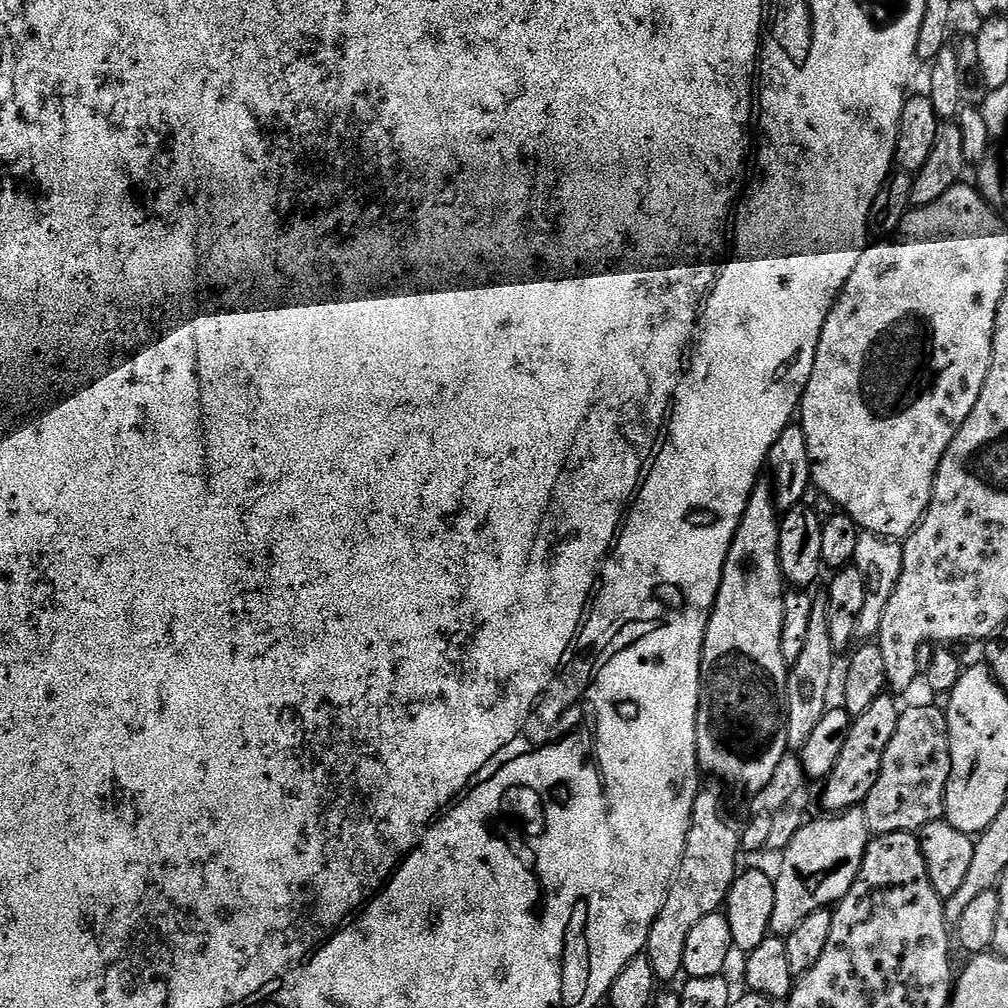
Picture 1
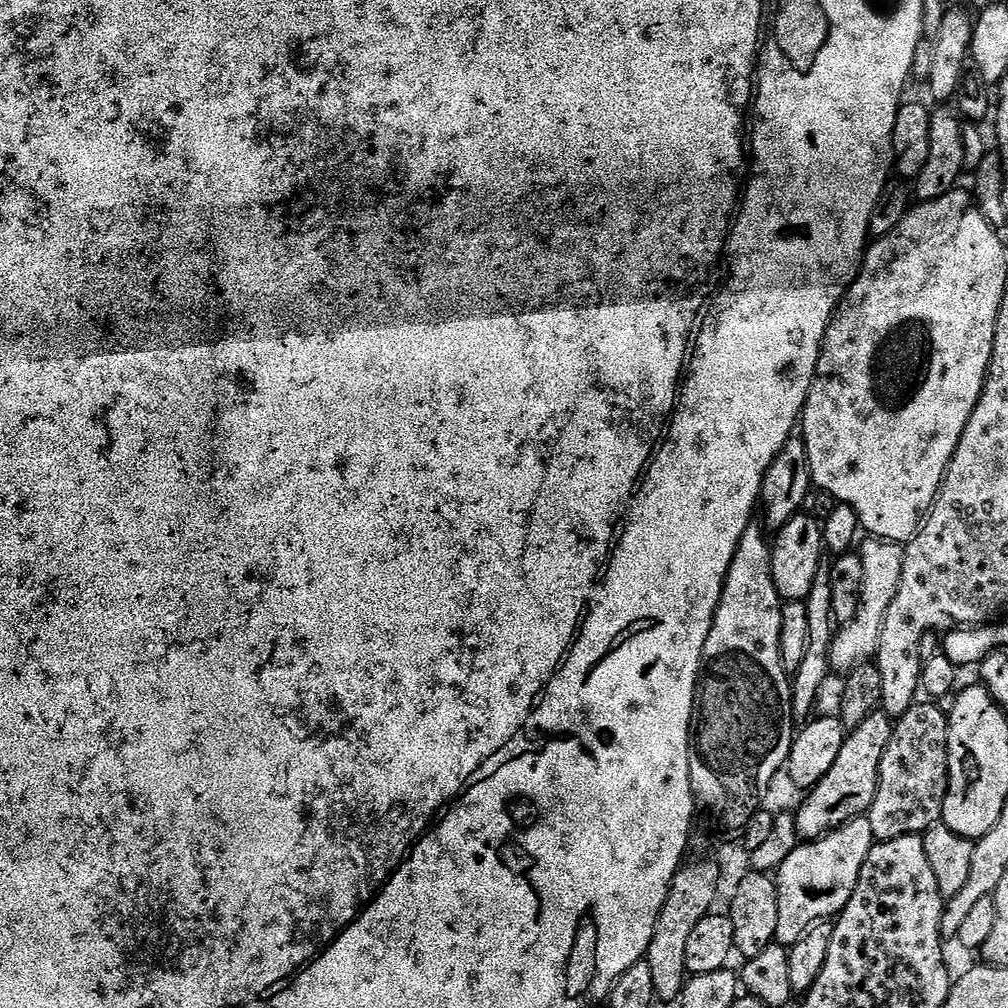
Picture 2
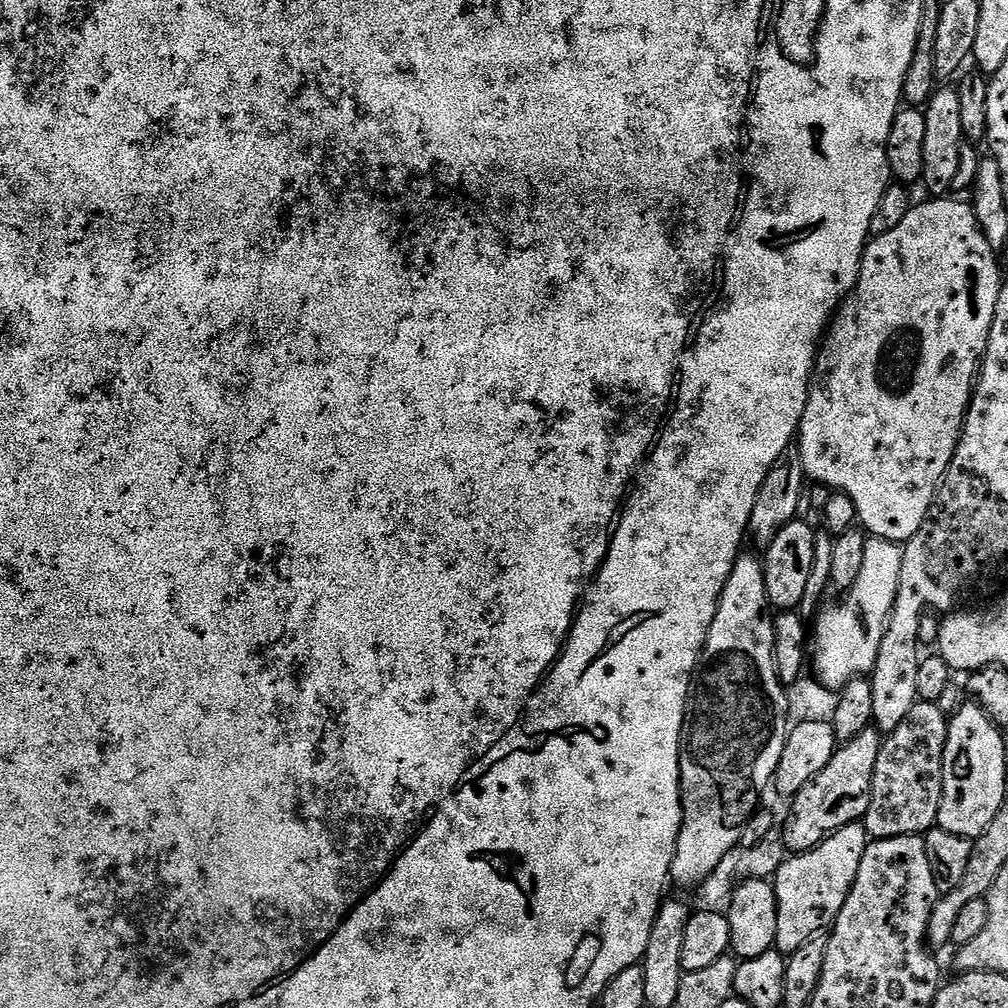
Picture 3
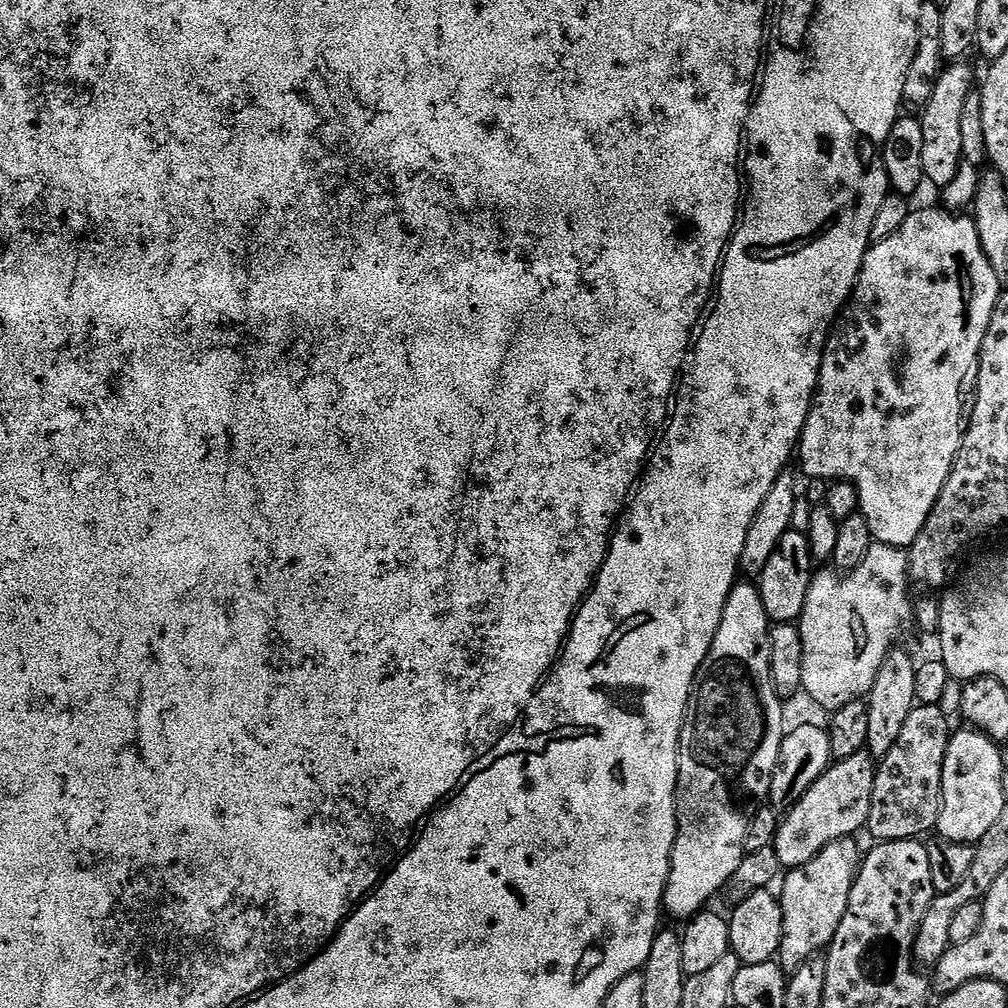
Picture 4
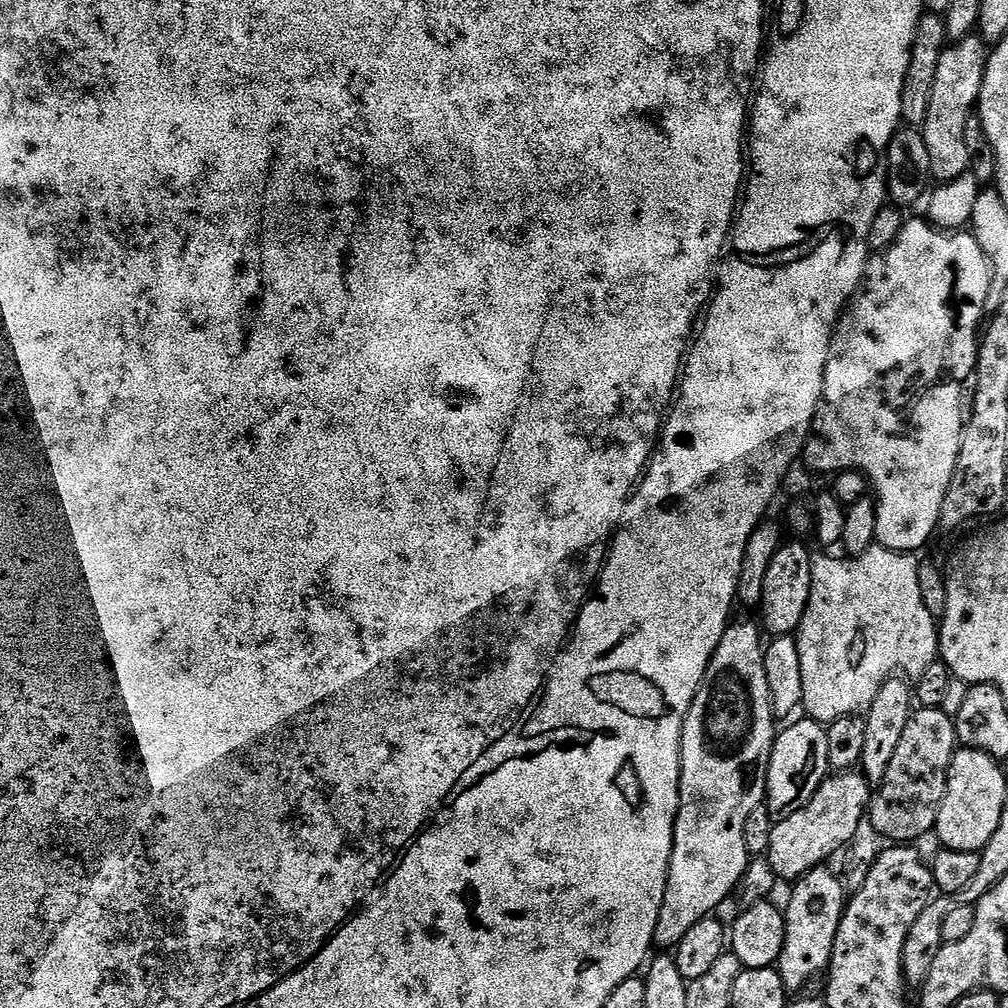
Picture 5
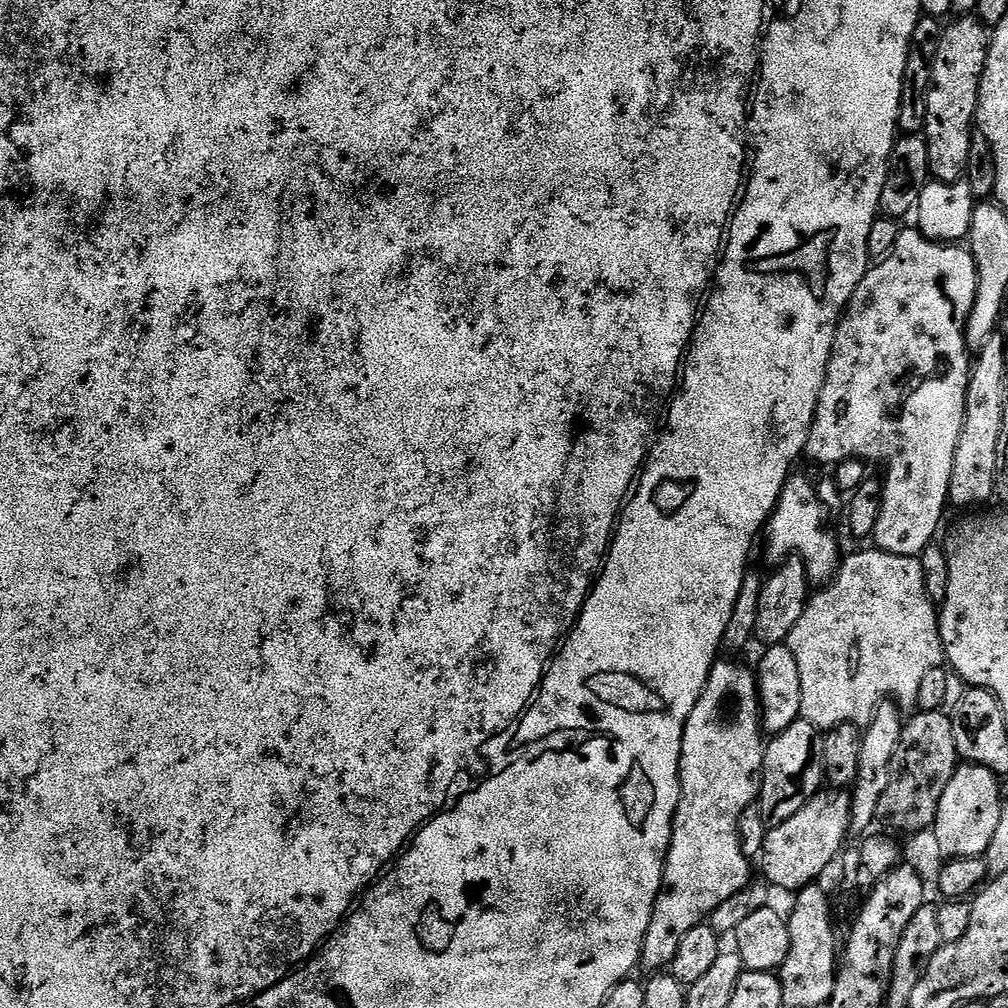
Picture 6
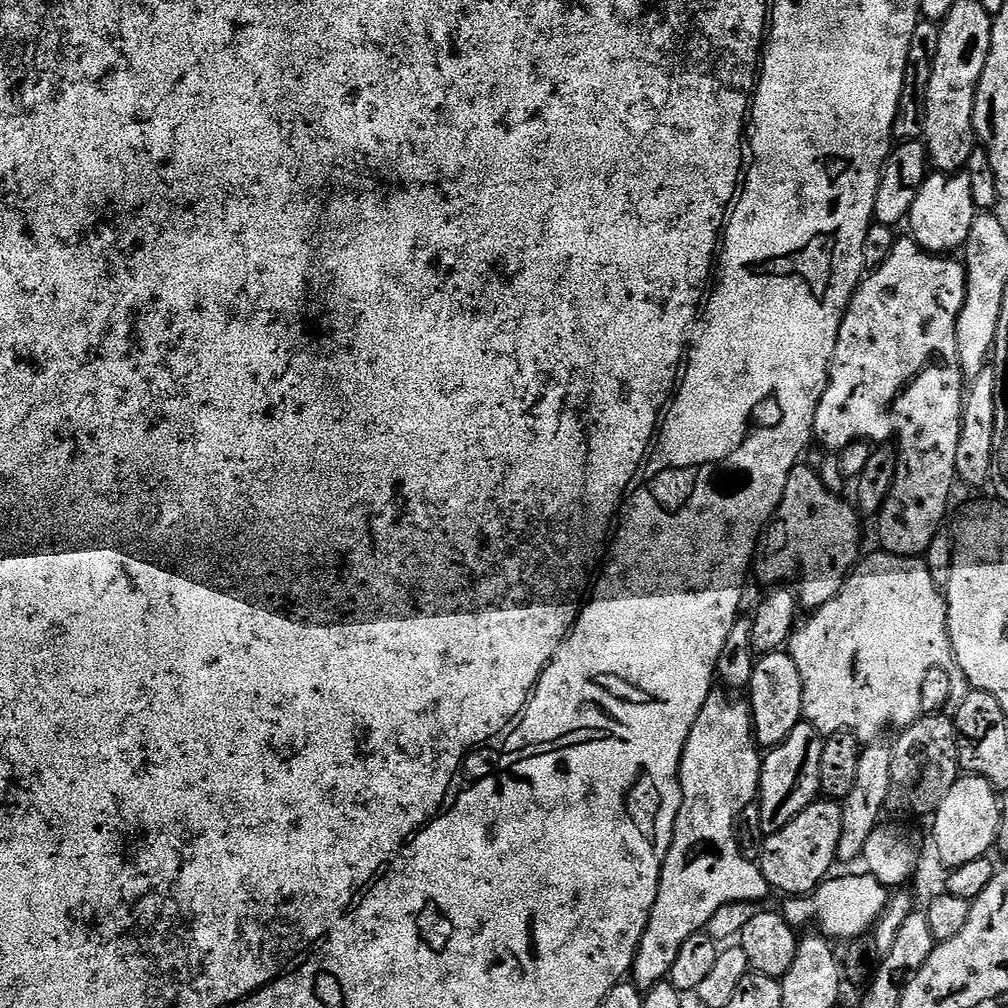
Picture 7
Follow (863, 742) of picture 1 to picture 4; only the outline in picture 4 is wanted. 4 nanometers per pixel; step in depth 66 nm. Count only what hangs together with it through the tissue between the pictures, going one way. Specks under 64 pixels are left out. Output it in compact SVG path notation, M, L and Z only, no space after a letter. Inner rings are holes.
M867 750L854 754L851 758L835 761L820 775L818 782L814 782L814 786L810 786L810 790L802 794L799 802L787 809L780 821L780 828L776 831L774 845L781 869L806 866L806 862L826 850L826 846L855 837L855 832L867 825L877 767L877 761Z

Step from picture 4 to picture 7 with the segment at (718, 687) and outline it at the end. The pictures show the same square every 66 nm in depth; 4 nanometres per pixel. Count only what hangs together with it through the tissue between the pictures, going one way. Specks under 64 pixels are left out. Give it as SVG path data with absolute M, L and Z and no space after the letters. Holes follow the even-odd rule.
M713 690L698 714L698 722L686 738L684 753L680 759L680 809L674 822L672 845L662 866L658 898L654 898L654 910L650 910L650 922L642 934L642 942L636 951L636 960L632 963L631 983L641 990L653 988L656 984L668 980L668 971L682 950L682 942L695 932L707 929L710 918L727 904L756 904L770 895L766 878L759 863L752 864L742 851L740 841L736 839L736 818L747 804L757 799L760 789L760 769L762 752L756 743L752 731L752 706L747 699L724 690Z

